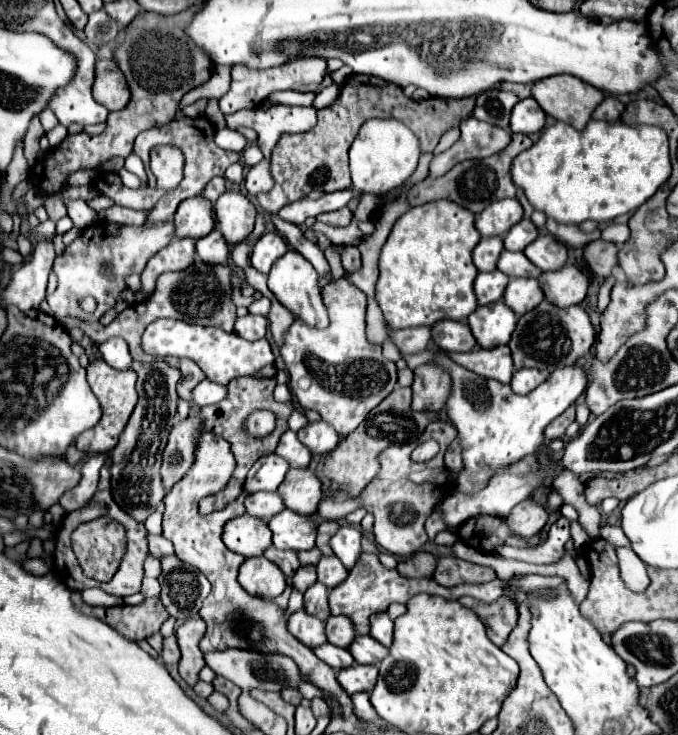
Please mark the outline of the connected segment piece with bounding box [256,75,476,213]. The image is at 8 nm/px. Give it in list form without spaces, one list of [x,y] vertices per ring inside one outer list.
[[[350,75],[348,81],[340,87],[338,99],[330,107],[318,111],[318,123],[312,131],[298,135],[284,133],[280,137],[270,159],[270,173],[274,179],[274,187],[268,193],[258,195],[256,201],[264,211],[278,213],[282,207],[306,197],[314,189],[324,193],[350,189],[352,179],[348,171],[348,147],[354,141],[360,125],[372,117],[394,117],[404,121],[418,135],[422,153],[432,153],[440,137],[448,129],[458,127],[464,119],[472,115],[474,105],[476,105],[476,95],[462,99],[428,97],[422,101],[414,101],[406,97],[404,91],[394,83],[386,83],[382,79],[366,75]]]

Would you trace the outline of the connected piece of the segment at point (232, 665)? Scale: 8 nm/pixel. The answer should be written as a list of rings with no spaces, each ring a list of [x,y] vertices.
[[[226,649],[226,651],[212,651],[204,653],[206,665],[216,673],[226,677],[228,681],[236,683],[242,691],[250,689],[264,689],[264,691],[282,691],[284,687],[296,687],[302,679],[298,675],[298,667],[290,657],[282,655],[260,655],[254,651],[240,651],[240,649]]]

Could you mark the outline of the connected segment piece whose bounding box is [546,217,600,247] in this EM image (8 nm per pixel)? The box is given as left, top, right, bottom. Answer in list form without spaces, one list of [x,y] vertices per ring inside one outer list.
[[[546,219],[546,229],[564,245],[570,247],[584,247],[588,245],[592,239],[600,239],[600,231],[596,229],[594,233],[584,233],[578,225],[566,225],[566,223],[558,223],[554,219]]]

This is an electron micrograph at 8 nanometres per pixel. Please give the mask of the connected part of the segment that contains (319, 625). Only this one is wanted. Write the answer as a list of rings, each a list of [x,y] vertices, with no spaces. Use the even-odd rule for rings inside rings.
[[[300,609],[300,611],[296,611],[296,613],[290,615],[288,631],[298,641],[302,641],[304,645],[308,645],[310,649],[314,649],[318,645],[324,645],[328,641],[326,635],[324,635],[324,623],[318,617],[308,615],[304,609]]]

